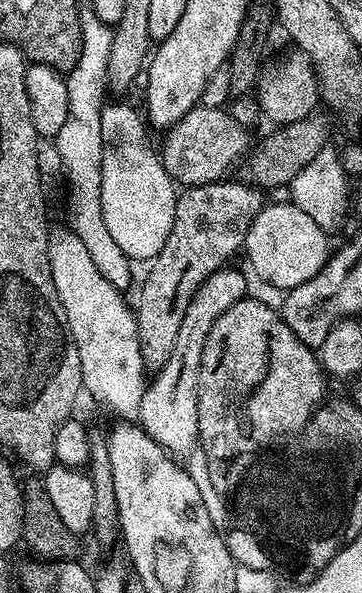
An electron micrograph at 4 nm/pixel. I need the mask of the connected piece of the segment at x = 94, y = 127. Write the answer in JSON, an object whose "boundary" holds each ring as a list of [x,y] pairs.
{"boundary":[[[85,62],[83,68],[66,73],[69,86],[69,115],[61,130],[53,137],[53,144],[59,151],[63,172],[67,175],[67,220],[69,229],[82,244],[96,264],[97,270],[120,290],[127,290],[131,284],[132,261],[117,246],[105,226],[101,210],[101,166],[103,165],[103,143],[101,142],[101,110],[108,95],[108,88],[99,88],[99,64]]]}

